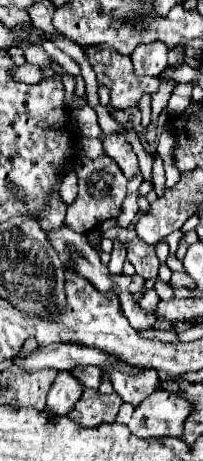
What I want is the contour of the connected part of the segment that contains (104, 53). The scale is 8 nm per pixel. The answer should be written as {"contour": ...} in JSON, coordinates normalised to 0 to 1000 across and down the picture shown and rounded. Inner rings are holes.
{"contour":[[[522,95],[419,100],[429,121],[488,182],[527,187],[547,200],[547,230],[655,234],[675,230],[695,204],[773,200],[783,169],[675,169],[655,161],[655,134],[635,121],[596,121],[576,108]]]}

